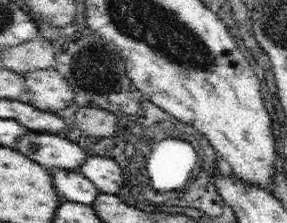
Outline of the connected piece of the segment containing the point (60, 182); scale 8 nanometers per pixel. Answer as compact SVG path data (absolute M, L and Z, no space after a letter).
M80 170L54 172L54 184L62 202L80 202L93 205L99 190Z

